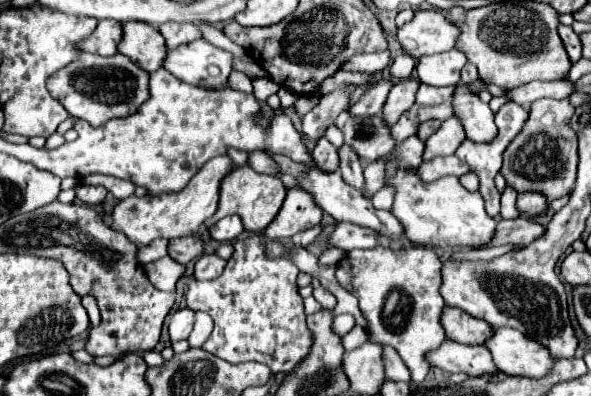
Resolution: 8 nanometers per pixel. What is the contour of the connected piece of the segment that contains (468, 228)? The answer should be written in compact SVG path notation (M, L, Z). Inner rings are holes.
M410 136L408 140L404 140L398 150L400 170L394 178L386 178L396 188L392 214L402 222L406 238L416 246L432 246L448 252L486 248L492 242L496 220L486 214L480 192L468 192L456 176L446 176L426 184L418 176L406 174L408 166L418 168L422 164L423 152L424 144L418 136Z

